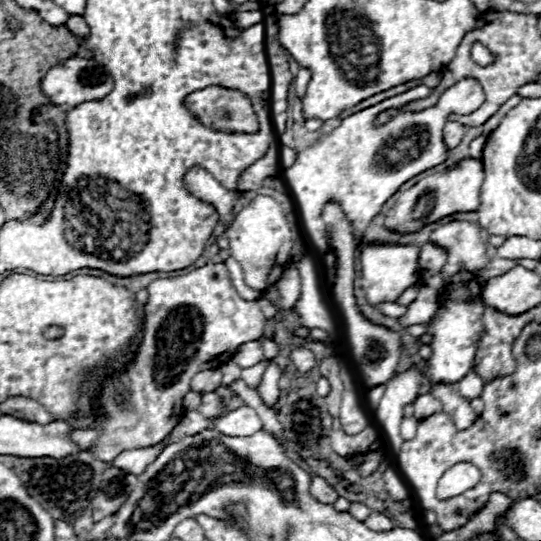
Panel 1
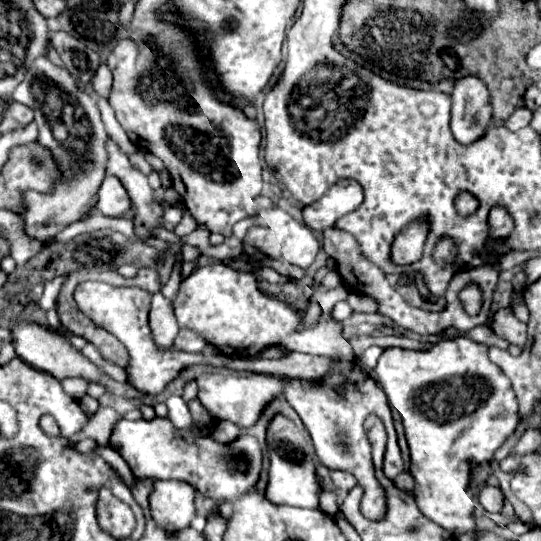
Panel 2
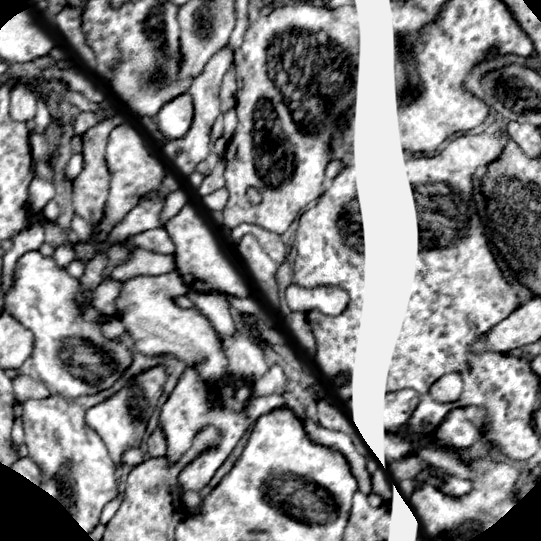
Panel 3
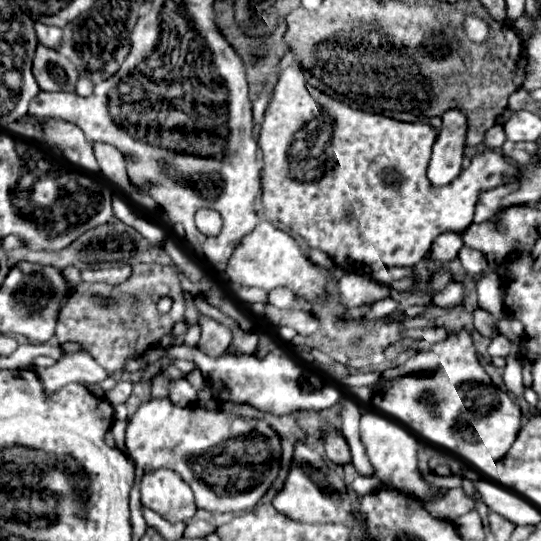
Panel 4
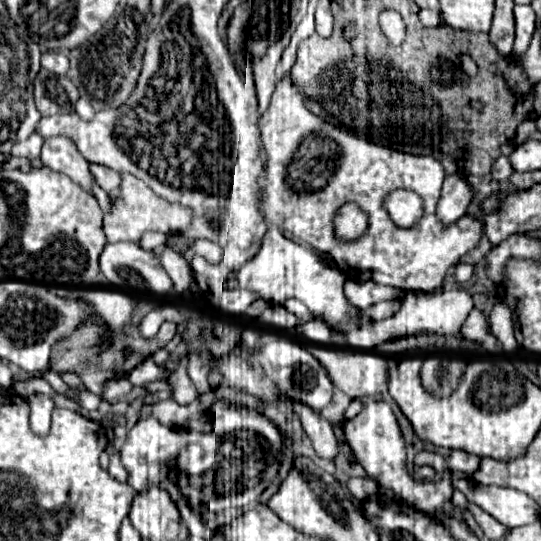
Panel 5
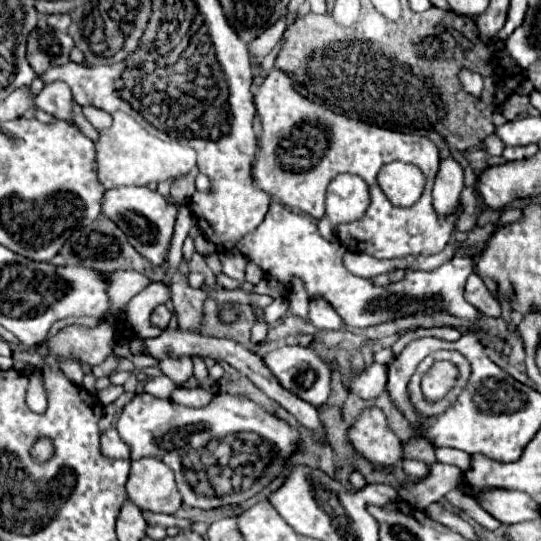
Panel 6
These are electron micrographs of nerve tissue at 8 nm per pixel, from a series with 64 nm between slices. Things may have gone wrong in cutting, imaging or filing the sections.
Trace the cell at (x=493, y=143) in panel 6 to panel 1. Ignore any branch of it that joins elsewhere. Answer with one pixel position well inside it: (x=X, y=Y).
(x=76, y=23)

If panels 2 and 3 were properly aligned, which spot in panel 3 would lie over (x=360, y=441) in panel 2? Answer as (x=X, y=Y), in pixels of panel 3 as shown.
(x=195, y=437)

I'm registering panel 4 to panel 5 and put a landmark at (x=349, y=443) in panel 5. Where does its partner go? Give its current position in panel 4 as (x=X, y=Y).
(x=359, y=440)

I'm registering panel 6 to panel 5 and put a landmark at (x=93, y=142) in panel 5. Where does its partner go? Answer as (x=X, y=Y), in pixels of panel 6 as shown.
(x=91, y=93)

